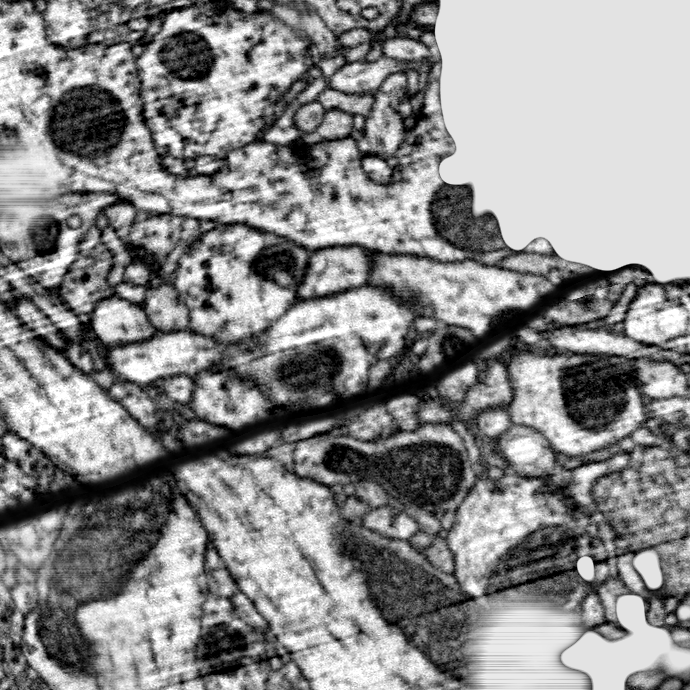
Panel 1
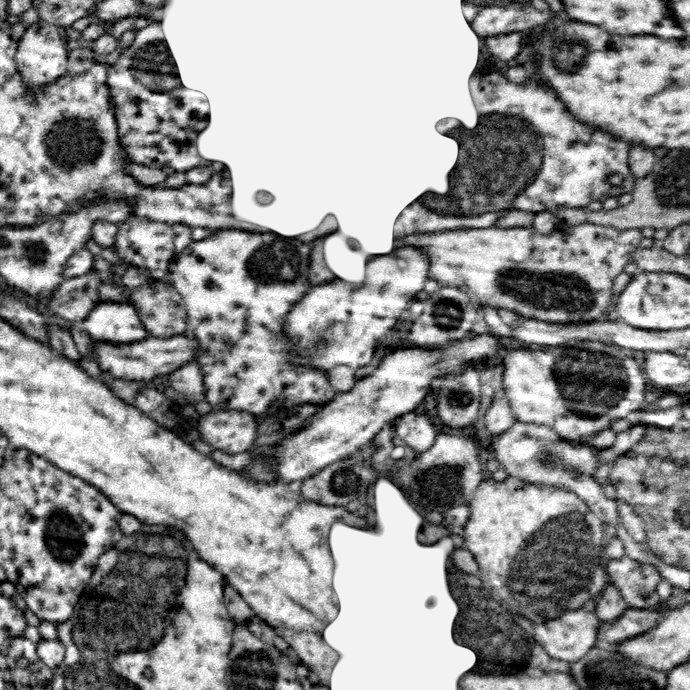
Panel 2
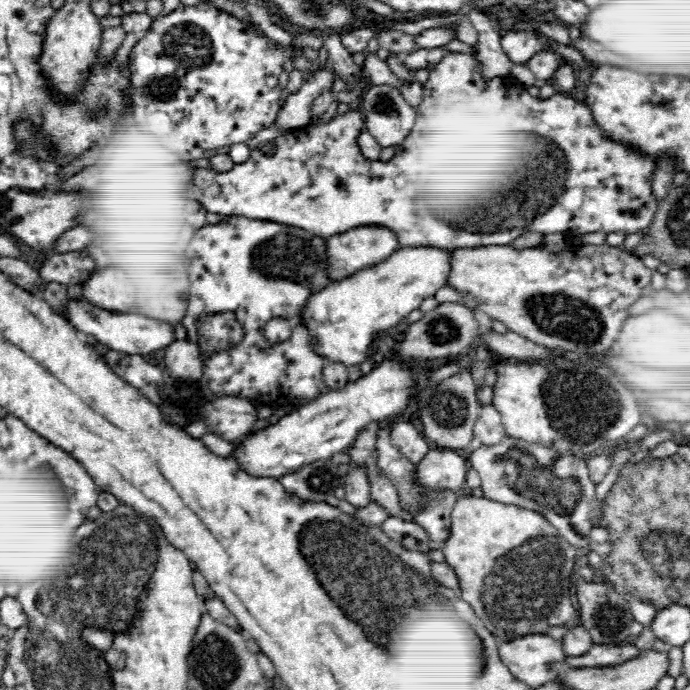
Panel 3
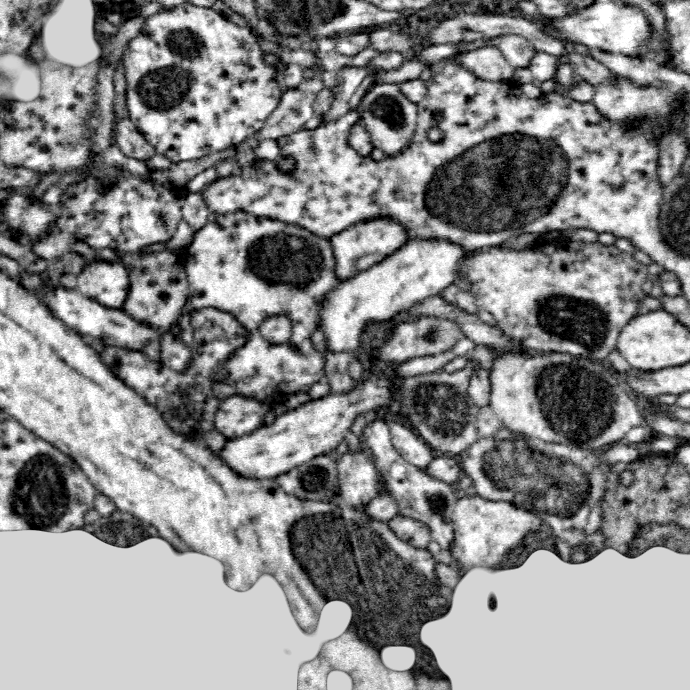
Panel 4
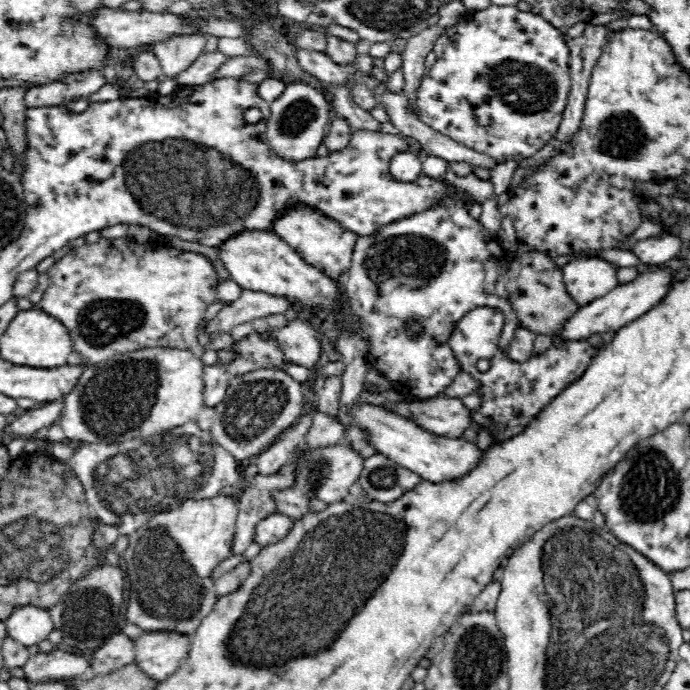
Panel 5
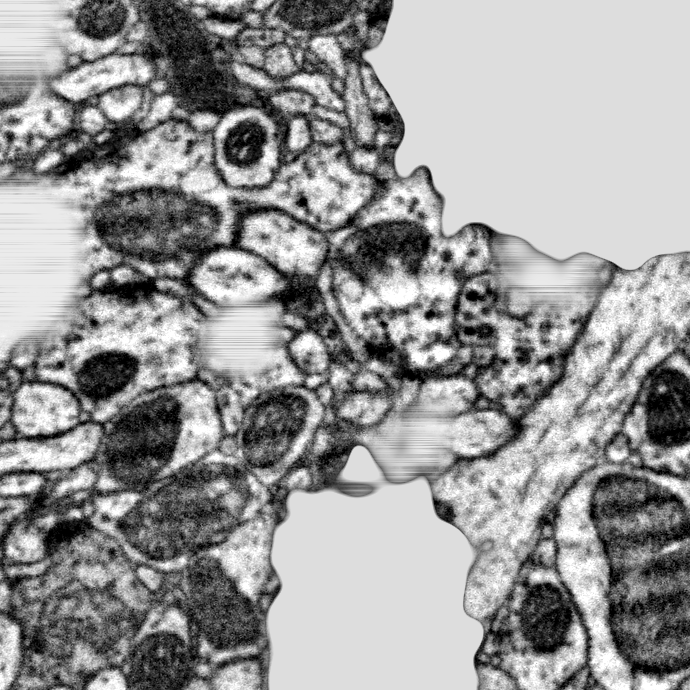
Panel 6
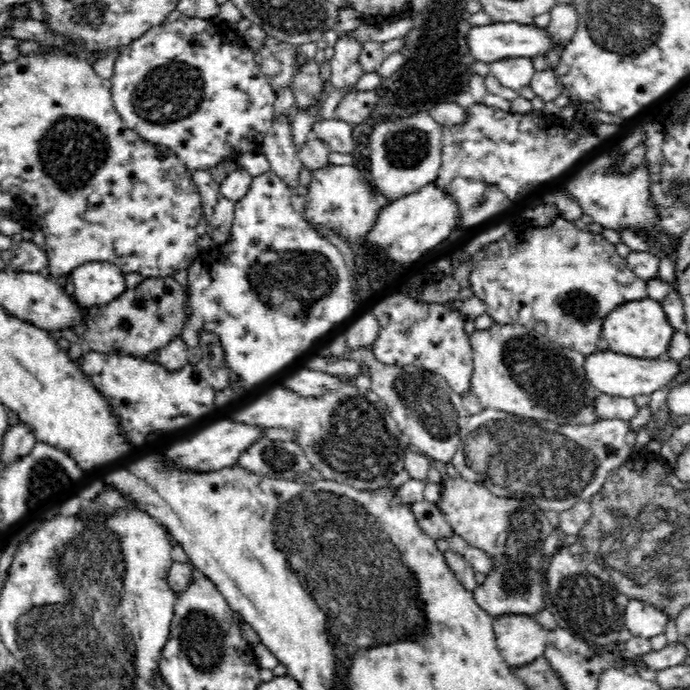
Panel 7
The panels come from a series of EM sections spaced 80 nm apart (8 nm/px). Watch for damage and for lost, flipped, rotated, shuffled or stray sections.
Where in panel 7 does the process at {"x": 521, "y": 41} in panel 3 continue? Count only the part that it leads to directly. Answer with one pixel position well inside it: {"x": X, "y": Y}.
{"x": 517, "y": 74}

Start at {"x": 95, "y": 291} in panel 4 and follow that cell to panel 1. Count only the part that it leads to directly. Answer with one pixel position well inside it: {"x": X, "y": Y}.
{"x": 114, "y": 321}

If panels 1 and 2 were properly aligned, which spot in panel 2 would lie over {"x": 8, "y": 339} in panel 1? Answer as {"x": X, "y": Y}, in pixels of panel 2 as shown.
{"x": 12, "y": 356}

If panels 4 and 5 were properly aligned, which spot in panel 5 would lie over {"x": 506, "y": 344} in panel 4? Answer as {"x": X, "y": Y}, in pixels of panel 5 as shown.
{"x": 183, "y": 344}

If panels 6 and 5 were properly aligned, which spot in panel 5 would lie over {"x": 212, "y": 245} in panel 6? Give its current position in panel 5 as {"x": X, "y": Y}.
{"x": 238, "y": 218}

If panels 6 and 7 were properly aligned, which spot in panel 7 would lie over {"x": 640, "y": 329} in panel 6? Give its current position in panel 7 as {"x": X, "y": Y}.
{"x": 63, "y": 413}

